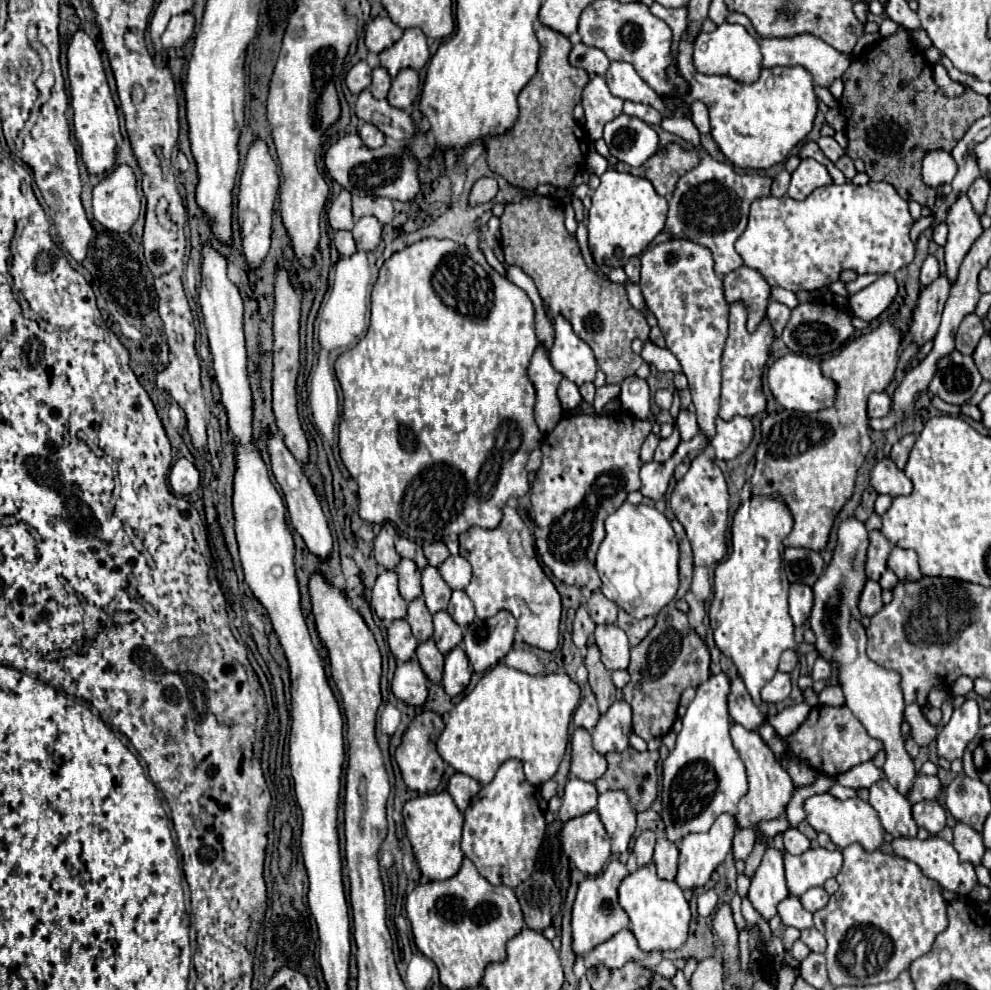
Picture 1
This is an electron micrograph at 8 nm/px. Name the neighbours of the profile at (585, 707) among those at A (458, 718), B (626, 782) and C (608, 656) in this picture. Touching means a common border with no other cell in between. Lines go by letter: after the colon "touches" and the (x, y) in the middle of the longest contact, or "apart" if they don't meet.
A: touches (576, 708)
B: apart
C: apart

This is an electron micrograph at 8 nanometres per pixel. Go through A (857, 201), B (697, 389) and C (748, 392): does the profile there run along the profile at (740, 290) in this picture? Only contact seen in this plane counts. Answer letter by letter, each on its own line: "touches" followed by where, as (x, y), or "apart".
A: touches (759, 272)
B: touches (723, 291)
C: touches (746, 317)

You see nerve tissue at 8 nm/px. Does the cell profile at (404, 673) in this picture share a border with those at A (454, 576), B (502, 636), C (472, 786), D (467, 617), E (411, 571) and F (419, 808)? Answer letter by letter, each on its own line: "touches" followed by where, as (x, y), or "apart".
A: apart
B: apart
C: apart
D: apart
E: apart
F: apart

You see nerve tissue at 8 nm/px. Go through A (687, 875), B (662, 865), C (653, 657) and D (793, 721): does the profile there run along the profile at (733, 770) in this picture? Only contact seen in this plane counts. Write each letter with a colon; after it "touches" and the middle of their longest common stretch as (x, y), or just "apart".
A: touches (709, 827)
B: touches (669, 839)
C: touches (705, 681)
D: apart

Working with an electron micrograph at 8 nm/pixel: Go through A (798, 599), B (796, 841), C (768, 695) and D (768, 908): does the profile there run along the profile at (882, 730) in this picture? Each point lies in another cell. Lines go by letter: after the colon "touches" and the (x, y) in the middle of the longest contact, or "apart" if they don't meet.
A: touches (812, 605)
B: apart
C: apart
D: apart

